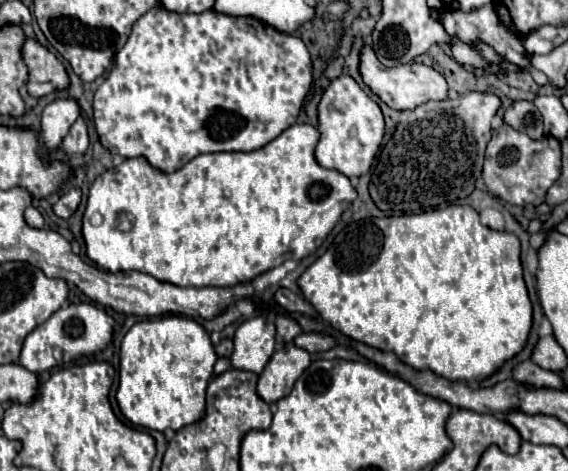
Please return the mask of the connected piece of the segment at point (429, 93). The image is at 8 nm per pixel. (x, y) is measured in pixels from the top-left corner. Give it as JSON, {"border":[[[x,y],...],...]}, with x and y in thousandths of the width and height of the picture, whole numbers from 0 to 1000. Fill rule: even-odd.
{"border":[[[641,102],[637,110],[637,132],[634,132],[634,157],[641,178],[651,183],[651,191],[680,217],[690,234],[729,234],[732,225],[757,217],[757,212],[785,212],[789,208],[789,174],[775,153],[750,136],[715,136],[715,140],[697,140],[694,149],[673,140],[655,110],[655,102]]]}

